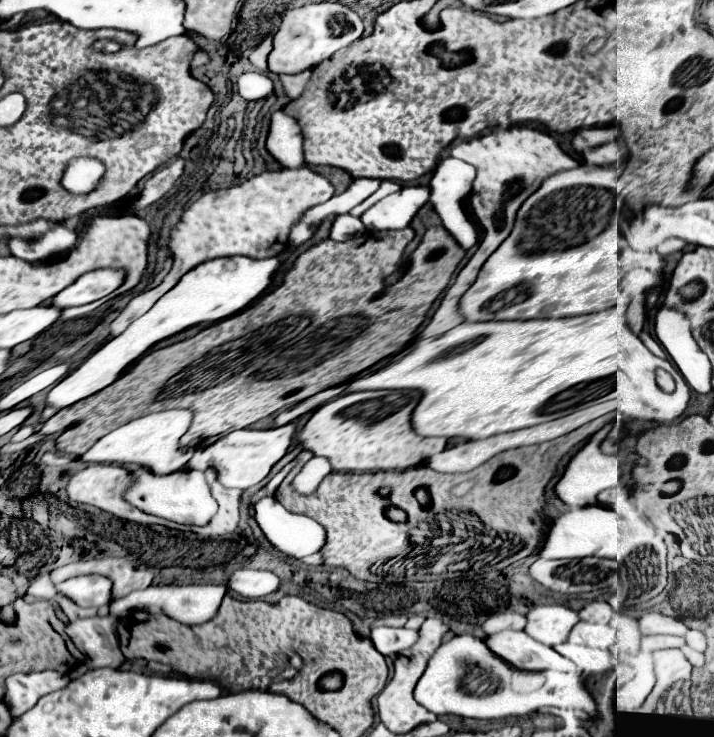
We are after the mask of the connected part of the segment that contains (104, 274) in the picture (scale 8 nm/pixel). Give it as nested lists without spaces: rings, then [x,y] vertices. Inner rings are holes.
[[[105,267],[105,269],[95,269],[85,275],[81,275],[73,287],[63,289],[57,297],[53,297],[53,305],[67,309],[67,307],[77,307],[85,303],[93,303],[111,291],[119,289],[125,283],[127,271],[121,267]]]

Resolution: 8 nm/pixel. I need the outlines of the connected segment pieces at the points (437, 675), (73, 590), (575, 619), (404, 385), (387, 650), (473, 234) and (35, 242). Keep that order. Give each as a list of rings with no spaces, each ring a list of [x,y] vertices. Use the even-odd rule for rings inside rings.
[[[463,635],[463,637],[453,637],[451,641],[443,643],[437,653],[429,659],[429,665],[425,669],[425,675],[417,683],[415,689],[415,699],[435,715],[459,715],[459,717],[471,717],[471,719],[503,719],[503,717],[521,717],[539,711],[541,707],[561,707],[561,709],[579,709],[585,711],[589,717],[597,719],[599,707],[591,691],[587,689],[587,681],[581,673],[559,673],[559,671],[523,671],[507,661],[503,661],[499,655],[495,655],[483,639],[473,637],[473,635]],[[477,665],[483,669],[483,675],[479,679],[477,687],[469,687],[469,681],[465,675],[471,673],[471,667]]]
[[[79,575],[57,585],[57,591],[81,607],[101,607],[111,597],[111,579],[103,575]]]
[[[537,605],[527,613],[525,633],[545,645],[559,645],[569,639],[573,625],[579,623],[579,613],[563,605]]]
[[[625,307],[607,309],[593,315],[579,315],[569,319],[531,319],[531,321],[483,321],[483,323],[461,323],[455,329],[443,333],[435,339],[415,339],[403,353],[399,353],[391,363],[383,369],[357,377],[347,383],[343,393],[359,393],[359,391],[375,391],[375,389],[421,389],[423,399],[413,415],[413,429],[421,433],[421,437],[459,437],[465,441],[487,439],[499,433],[509,433],[513,429],[525,429],[533,425],[541,425],[543,421],[537,419],[511,419],[515,413],[535,415],[543,409],[547,401],[555,395],[579,385],[579,383],[593,383],[615,373],[615,401],[617,411],[623,417],[637,419],[637,421],[655,421],[659,425],[677,423],[685,417],[691,387],[679,373],[679,369],[667,361],[655,357],[635,335],[625,321]],[[475,337],[485,337],[475,347],[459,353],[459,355],[445,355],[449,349],[455,349]],[[665,369],[675,379],[675,391],[663,393],[655,381],[655,371]]]
[[[375,627],[371,629],[371,639],[375,643],[375,649],[379,649],[379,653],[383,653],[385,657],[391,655],[399,655],[403,649],[407,649],[409,645],[413,645],[417,641],[417,631],[401,627]]]
[[[447,157],[443,159],[431,181],[429,181],[429,203],[433,205],[435,213],[441,217],[443,221],[443,227],[457,239],[457,243],[463,247],[463,249],[471,249],[473,245],[477,245],[477,231],[475,227],[469,223],[469,219],[465,217],[463,213],[463,207],[461,207],[461,201],[471,193],[471,185],[475,181],[475,169],[473,165],[461,161],[461,159],[455,159],[455,157]]]
[[[57,223],[55,227],[47,229],[37,237],[9,237],[7,249],[13,257],[35,263],[35,261],[45,261],[51,255],[67,253],[75,243],[77,243],[77,233],[65,227],[63,223]]]

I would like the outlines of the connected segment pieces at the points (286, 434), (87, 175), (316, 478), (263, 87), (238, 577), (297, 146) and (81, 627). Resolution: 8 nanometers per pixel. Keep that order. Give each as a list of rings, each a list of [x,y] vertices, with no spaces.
[[[295,423],[277,427],[277,429],[265,429],[265,431],[239,429],[239,431],[233,431],[225,437],[221,437],[217,443],[213,443],[205,449],[197,449],[195,455],[191,457],[191,461],[187,463],[187,467],[199,469],[199,471],[213,469],[217,473],[217,481],[221,485],[245,491],[249,487],[261,485],[267,479],[267,475],[271,473],[271,467],[281,457],[285,457],[285,453],[289,451],[293,433],[295,433]]]
[[[75,157],[69,161],[61,179],[63,189],[69,195],[89,195],[99,187],[107,173],[107,167],[95,157]]]
[[[313,457],[313,459],[301,469],[301,473],[295,477],[293,487],[295,487],[295,491],[301,493],[301,495],[311,495],[311,493],[317,489],[317,485],[321,483],[321,479],[323,479],[325,475],[329,475],[331,471],[333,471],[333,469],[331,469],[331,465],[329,465],[329,461],[327,461],[325,457]]]
[[[257,71],[251,73],[243,73],[237,79],[237,87],[239,87],[239,95],[247,101],[257,101],[257,99],[265,99],[267,95],[273,93],[273,81]]]
[[[237,569],[229,579],[229,589],[245,599],[261,599],[279,587],[279,577],[271,571],[261,569]]]
[[[275,111],[271,117],[267,149],[283,167],[305,165],[301,127],[283,111]]]
[[[95,615],[89,619],[71,621],[67,625],[67,633],[73,639],[75,647],[81,653],[85,653],[87,667],[91,669],[93,667],[117,669],[125,661],[119,649],[119,639],[105,617]]]

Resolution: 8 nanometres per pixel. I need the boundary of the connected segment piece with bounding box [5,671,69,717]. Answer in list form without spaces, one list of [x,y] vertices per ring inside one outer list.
[[[41,671],[41,673],[17,673],[7,679],[5,703],[9,705],[11,717],[19,717],[29,711],[43,695],[55,691],[57,687],[65,687],[69,681],[67,675],[57,671]]]

